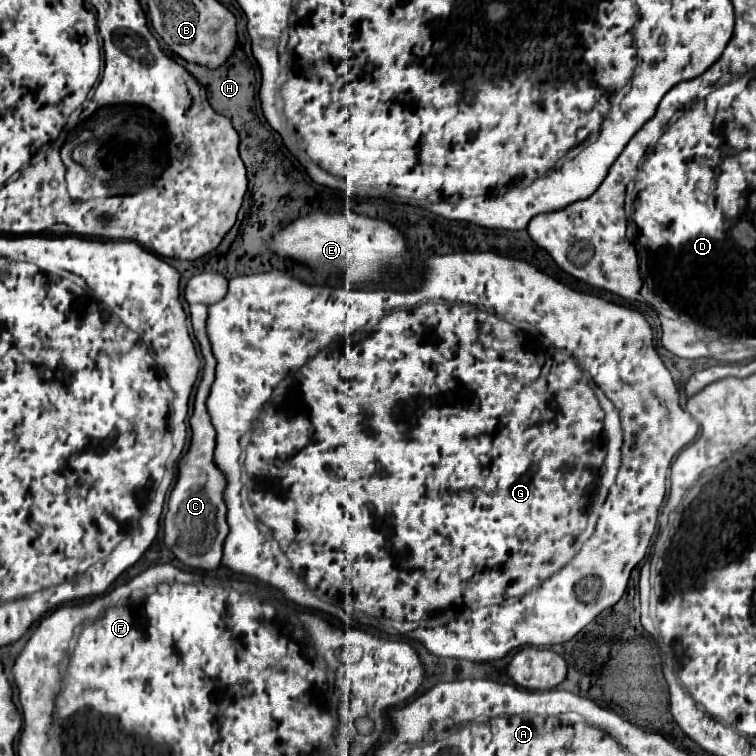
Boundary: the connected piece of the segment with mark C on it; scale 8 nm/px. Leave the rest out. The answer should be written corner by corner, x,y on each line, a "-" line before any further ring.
195,303
191,305
191,325
193,325
193,331
195,331
195,337
201,345
201,355
205,359
205,367
203,367
203,375
201,375
201,383
197,387
197,393
195,393
195,411
191,415
191,447
187,451
187,455
181,459
179,463
179,479
169,495
169,511
165,515
165,543
167,547
177,555
177,559
189,567
197,567
197,569
217,569
219,563
221,563
221,557
223,557
223,543
225,543
225,537
229,533
229,525
227,525
227,505
225,505
225,489
227,489
227,477
223,475
223,471
217,467
215,463
215,427
211,423
211,415
207,411
207,397
209,397
209,389
215,381
215,357
211,353
211,343
209,343
209,337
207,337
207,305
203,303

